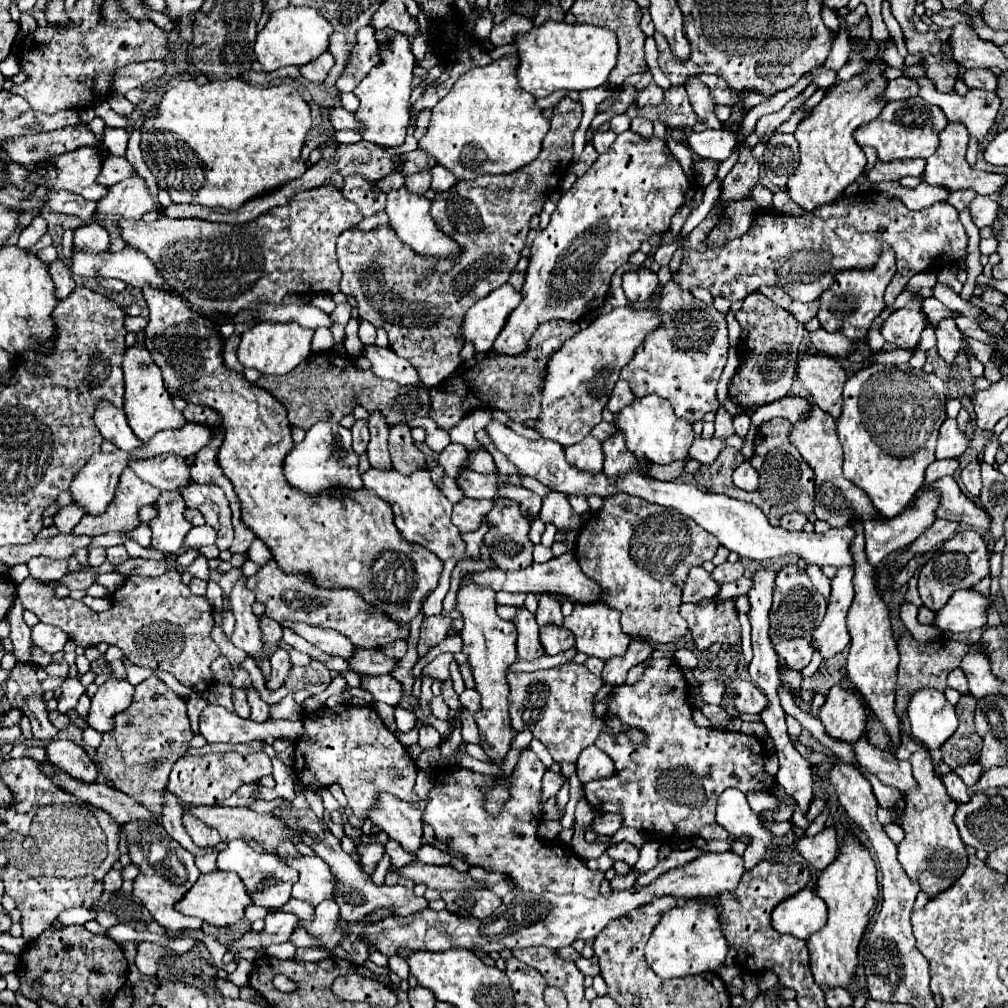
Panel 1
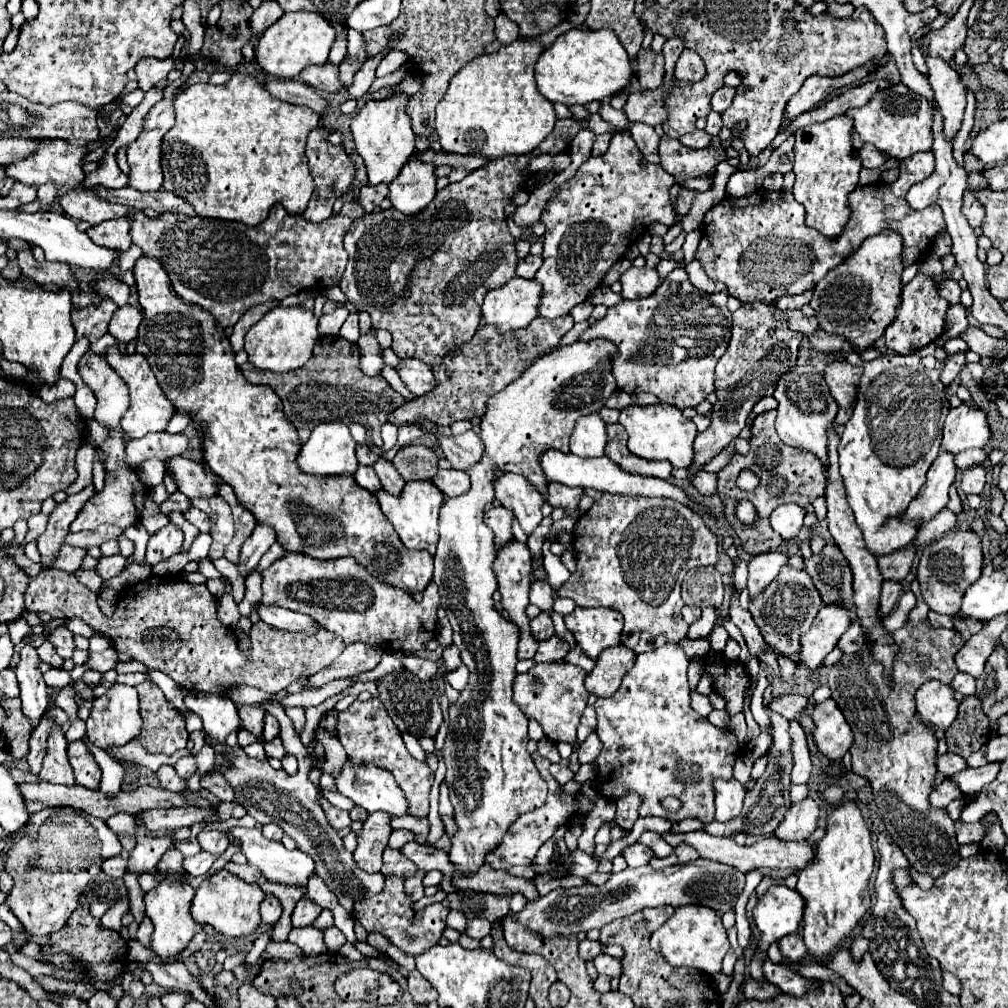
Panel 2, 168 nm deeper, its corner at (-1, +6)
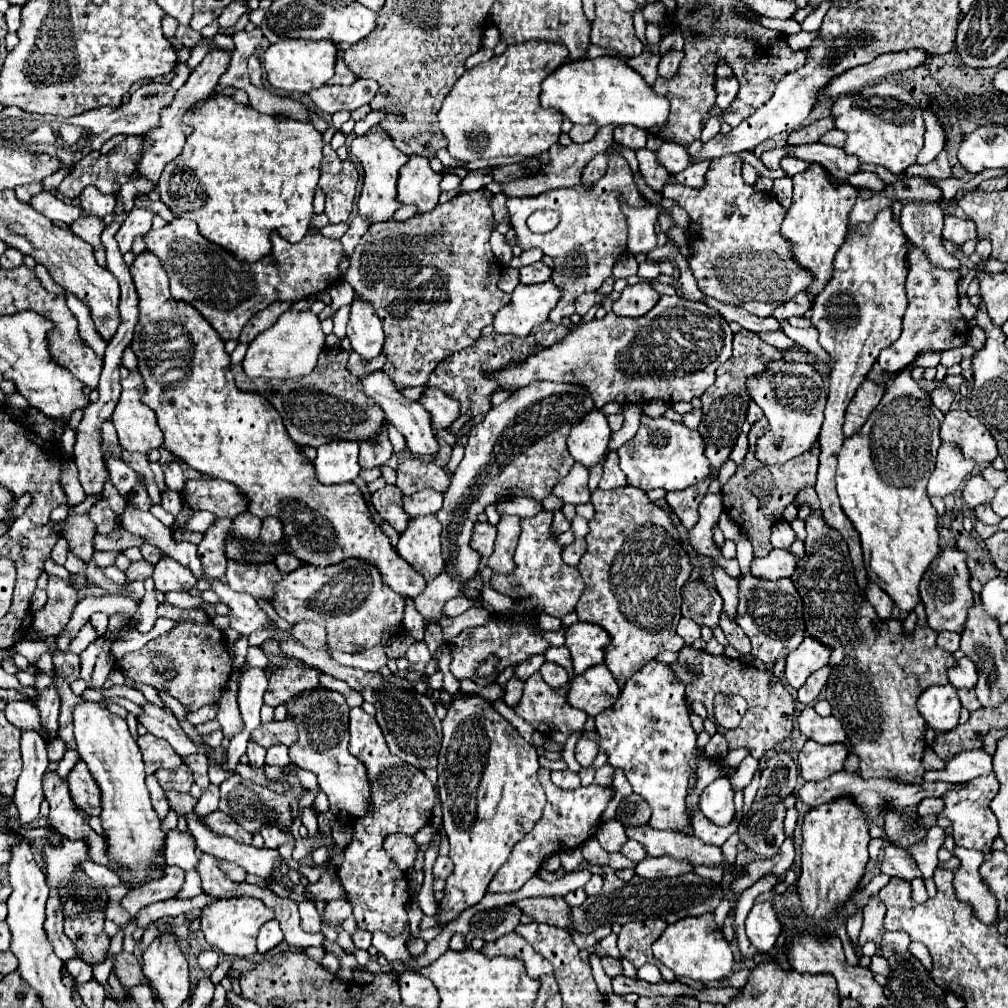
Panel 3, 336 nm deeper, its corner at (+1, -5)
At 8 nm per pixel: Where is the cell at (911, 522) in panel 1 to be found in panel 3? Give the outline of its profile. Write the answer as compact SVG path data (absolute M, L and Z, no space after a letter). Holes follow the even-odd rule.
M941 443L937 453L935 471L929 477L927 493L929 497L939 495L945 497L949 493L955 493L959 483L975 469L973 459L965 459L961 455L961 447L953 447L951 443Z

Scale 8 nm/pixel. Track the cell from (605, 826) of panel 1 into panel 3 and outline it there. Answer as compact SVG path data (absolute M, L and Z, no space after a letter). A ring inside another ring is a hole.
M631 793L629 797L621 799L615 819L621 821L625 827L635 827L635 825L649 823L649 815L651 815L651 811L649 811L649 805L645 803L645 799L641 799L641 795Z

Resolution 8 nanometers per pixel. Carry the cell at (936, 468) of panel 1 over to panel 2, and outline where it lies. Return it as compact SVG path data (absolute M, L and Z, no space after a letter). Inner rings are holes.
M965 450L965 452L959 452L955 456L955 466L965 470L969 466L975 466L975 464L983 464L983 460L987 458L985 450Z

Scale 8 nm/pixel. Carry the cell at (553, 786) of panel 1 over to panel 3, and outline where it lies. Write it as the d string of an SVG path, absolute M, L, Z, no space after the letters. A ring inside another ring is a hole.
M569 769L567 771L551 771L551 779L561 789L577 789L581 785L577 773L573 773Z

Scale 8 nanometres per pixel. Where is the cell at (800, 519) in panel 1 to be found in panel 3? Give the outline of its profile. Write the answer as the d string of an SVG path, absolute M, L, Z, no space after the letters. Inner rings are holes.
M787 521L773 525L773 533L771 533L771 543L773 543L773 547L789 549L795 539L797 539L797 537L795 537L795 531L791 529L791 525L789 525Z

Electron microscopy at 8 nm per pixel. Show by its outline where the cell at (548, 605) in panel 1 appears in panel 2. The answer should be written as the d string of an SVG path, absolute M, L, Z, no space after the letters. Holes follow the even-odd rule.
M541 612L539 616L535 616L535 618L531 620L531 632L533 632L533 636L535 636L537 640L545 640L545 638L553 636L553 634L555 634L555 628L553 628L551 616L549 616L547 612Z

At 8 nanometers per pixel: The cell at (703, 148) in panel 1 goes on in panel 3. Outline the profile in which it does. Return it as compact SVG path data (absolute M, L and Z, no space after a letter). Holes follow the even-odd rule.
M663 141L663 145L655 151L657 163L663 165L671 175L677 175L689 165L689 153L683 145L673 141Z

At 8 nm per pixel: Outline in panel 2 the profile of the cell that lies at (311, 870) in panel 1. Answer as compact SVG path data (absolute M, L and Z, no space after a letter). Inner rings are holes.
M235 826L231 828L231 834L233 838L239 838L241 844L243 844L243 854L247 856L249 864L251 866L257 866L263 876L267 876L267 880L275 880L279 884L291 884L295 888L305 888L311 874L315 872L315 862L311 860L311 856L307 856L305 852L301 850L287 850L281 842L275 842L275 840L267 840L263 834L261 834L261 828L255 826L255 828L243 828L243 826Z

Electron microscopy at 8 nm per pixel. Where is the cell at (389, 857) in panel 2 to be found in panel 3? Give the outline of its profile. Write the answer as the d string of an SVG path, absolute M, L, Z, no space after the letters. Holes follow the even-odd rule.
M397 833L385 839L385 851L391 855L391 859L403 873L411 873L415 857L419 853L419 845L413 841L413 837Z

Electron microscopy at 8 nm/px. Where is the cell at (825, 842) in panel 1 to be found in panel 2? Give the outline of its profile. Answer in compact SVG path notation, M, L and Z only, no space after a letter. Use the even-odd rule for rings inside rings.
M705 830L687 832L687 834L671 834L671 832L667 832L667 834L663 834L663 838L671 846L687 842L699 852L699 856L715 860L715 862L729 864L729 866L733 866L733 868L737 868L741 872L749 872L753 868L799 868L799 870L803 870L805 866L813 864L813 860L815 860L815 844L811 844L809 840L791 842L791 840L779 840L777 836L769 836L769 838L759 838L753 844L739 846L733 838L717 838L717 836L707 834Z

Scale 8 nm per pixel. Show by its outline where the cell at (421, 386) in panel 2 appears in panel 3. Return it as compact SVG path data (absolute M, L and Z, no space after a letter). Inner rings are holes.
M431 387L425 391L421 403L431 413L433 433L437 433L439 429L449 429L461 411L461 405L457 403L457 399L445 395L439 389L431 389Z

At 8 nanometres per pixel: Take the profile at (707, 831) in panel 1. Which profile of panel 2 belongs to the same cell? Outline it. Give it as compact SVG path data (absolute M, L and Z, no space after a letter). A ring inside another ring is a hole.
M769 712L769 718L773 722L773 744L769 748L769 764L767 764L767 770L765 774L757 780L755 788L747 794L749 798L749 804L745 804L747 808L743 808L741 816L737 816L735 820L731 822L707 822L703 826L705 832L713 834L713 836L729 836L733 838L735 834L739 832L745 832L745 834L753 834L753 836L767 836L767 834L773 834L777 824L783 820L783 814L787 812L787 806L791 804L789 800L789 784L791 784L791 768L793 768L793 760L791 760L791 738L789 738L789 722L783 718L783 716L777 716L773 712Z

